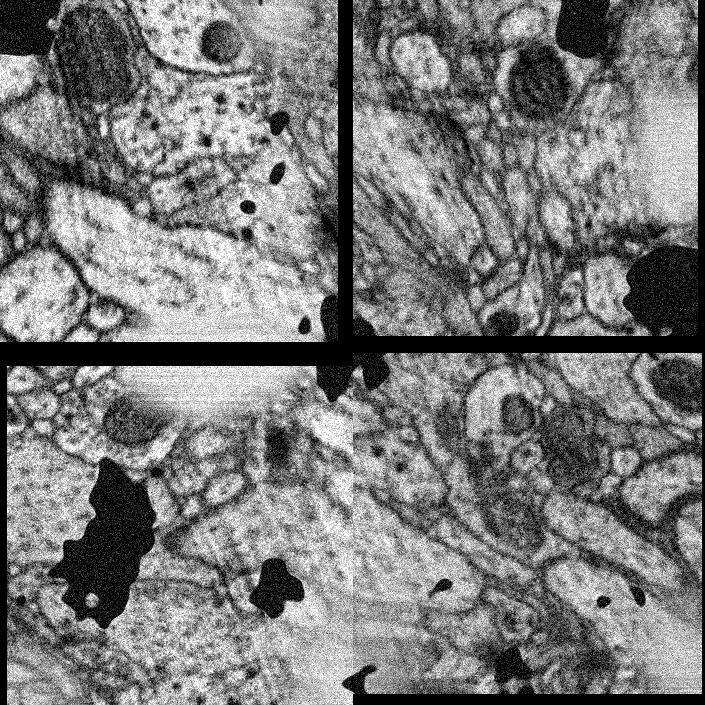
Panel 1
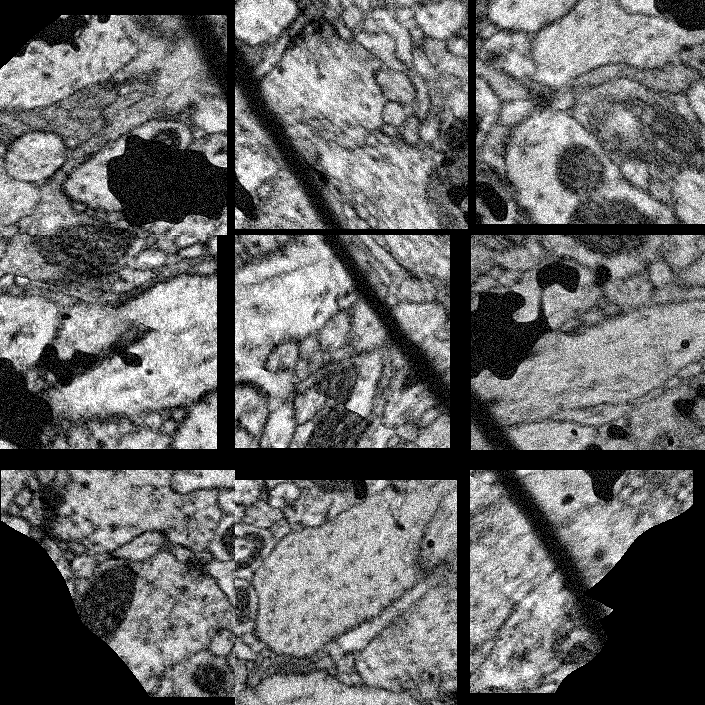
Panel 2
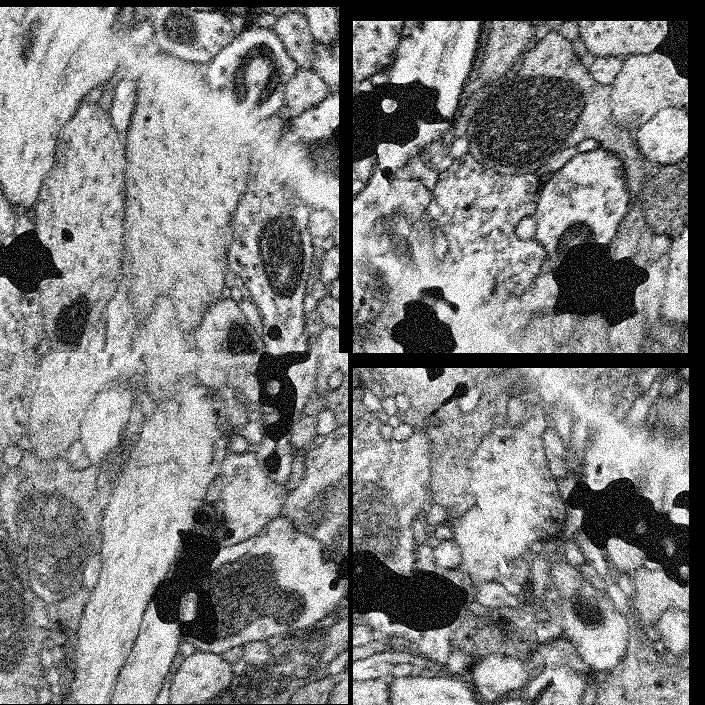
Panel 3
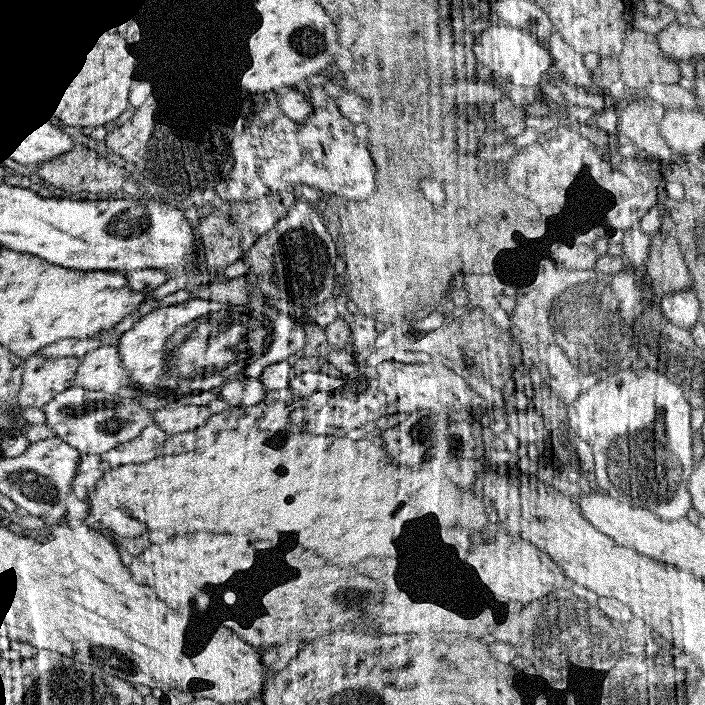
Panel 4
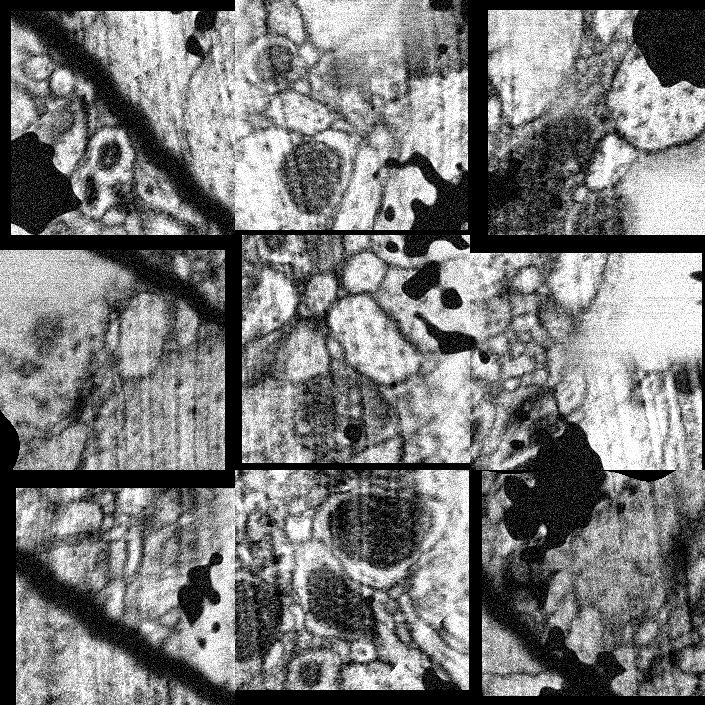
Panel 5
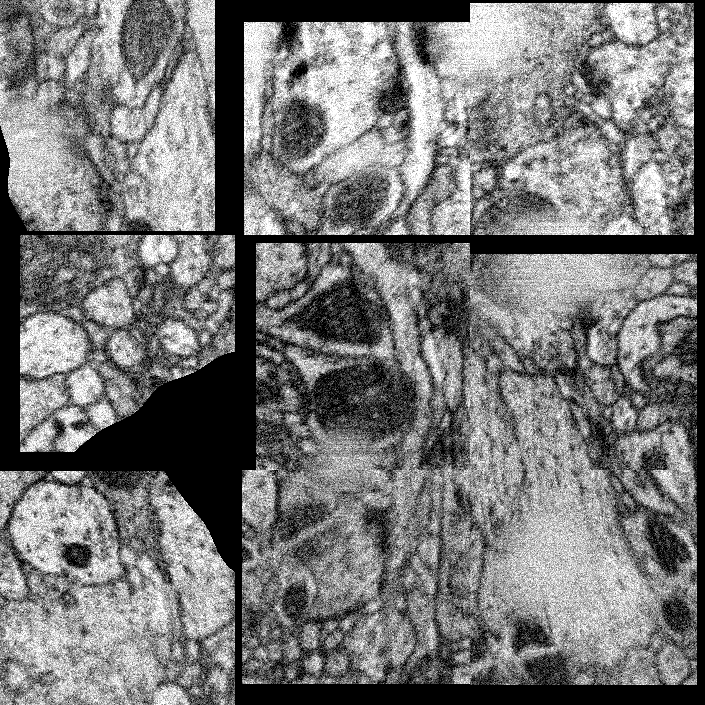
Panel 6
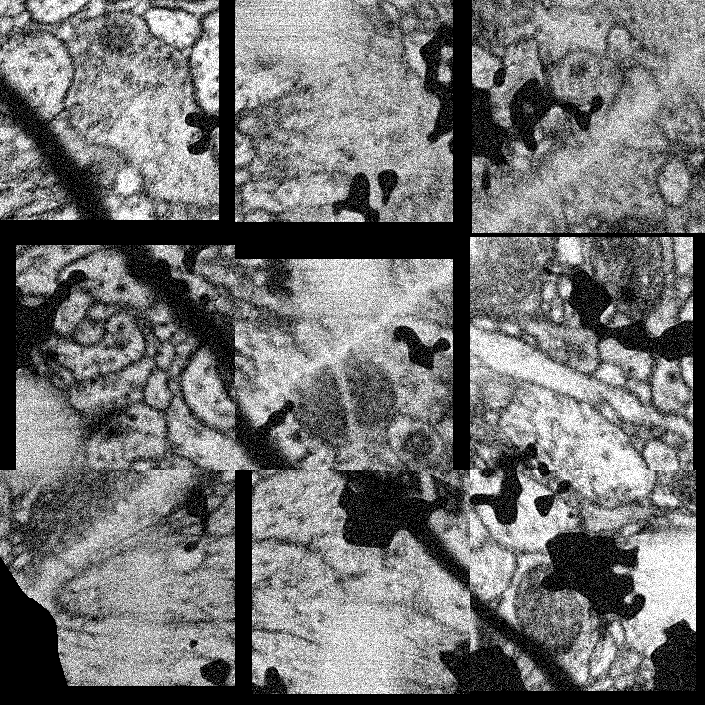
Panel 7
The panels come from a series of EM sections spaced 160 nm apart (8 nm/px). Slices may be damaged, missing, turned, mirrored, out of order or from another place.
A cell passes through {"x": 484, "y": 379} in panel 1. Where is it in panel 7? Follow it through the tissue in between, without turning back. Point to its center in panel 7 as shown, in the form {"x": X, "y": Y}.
{"x": 582, "y": 457}

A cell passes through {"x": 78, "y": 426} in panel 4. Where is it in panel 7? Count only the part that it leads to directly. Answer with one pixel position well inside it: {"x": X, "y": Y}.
{"x": 187, "y": 437}

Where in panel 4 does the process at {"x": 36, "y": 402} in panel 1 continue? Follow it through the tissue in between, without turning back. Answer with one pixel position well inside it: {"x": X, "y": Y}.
{"x": 176, "y": 418}

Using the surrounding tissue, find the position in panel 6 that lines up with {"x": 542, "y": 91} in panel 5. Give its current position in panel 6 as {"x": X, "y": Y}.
{"x": 164, "y": 501}

